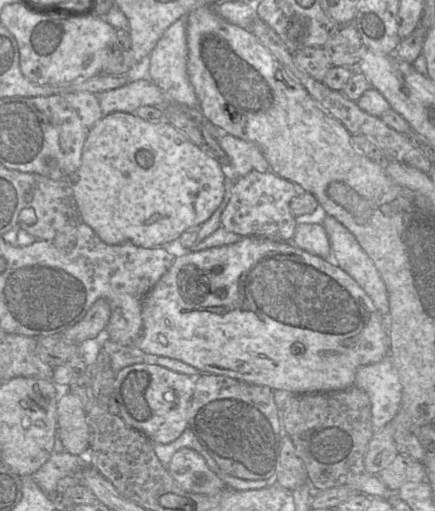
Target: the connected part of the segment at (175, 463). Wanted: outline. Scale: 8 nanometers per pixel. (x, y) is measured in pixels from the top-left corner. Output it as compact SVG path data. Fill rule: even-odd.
M181 448L173 454L168 471L177 484L190 493L215 495L227 489L224 482L207 466L204 458L190 448Z

